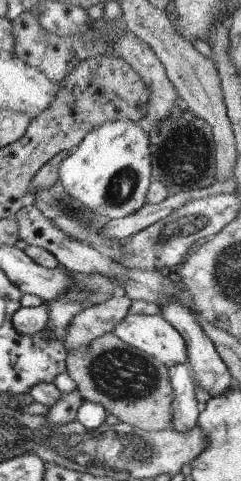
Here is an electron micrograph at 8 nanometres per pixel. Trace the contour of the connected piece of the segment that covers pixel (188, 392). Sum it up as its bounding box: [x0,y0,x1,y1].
[167,365,198,433]

